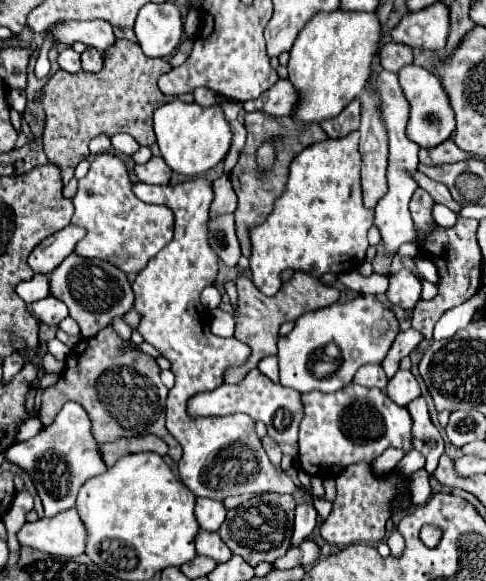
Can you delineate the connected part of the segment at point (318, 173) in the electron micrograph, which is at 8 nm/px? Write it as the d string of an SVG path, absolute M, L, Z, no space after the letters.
M353 131L339 139L325 139L321 143L315 143L315 145L303 149L291 161L287 187L285 187L283 195L275 199L273 211L269 213L267 221L263 225L249 229L251 279L263 295L271 297L279 291L281 273L285 269L303 271L317 279L325 273L339 275L339 273L349 273L349 271L359 269L359 265L365 261L365 251L369 247L367 231L373 225L373 211L363 207L359 173L361 173L359 131Z

